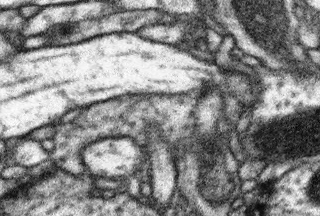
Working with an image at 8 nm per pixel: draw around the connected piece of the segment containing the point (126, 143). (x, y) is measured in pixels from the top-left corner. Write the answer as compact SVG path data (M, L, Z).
M128 137L102 138L90 143L82 149L81 161L95 177L119 180L137 174L142 167L141 150Z

